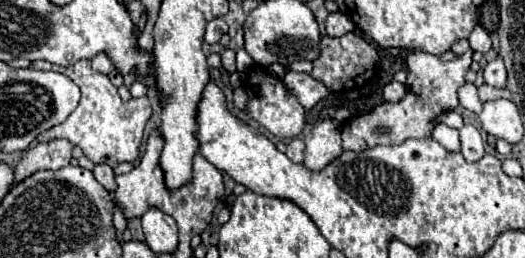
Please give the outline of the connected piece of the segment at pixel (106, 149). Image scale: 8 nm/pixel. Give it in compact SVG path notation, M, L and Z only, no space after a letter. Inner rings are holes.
M37 60L37 62L31 64L31 68L61 72L61 74L69 76L81 88L81 102L73 110L73 114L63 124L41 132L37 136L39 142L65 138L71 144L79 146L83 150L83 154L93 164L109 164L111 168L115 168L115 164L135 162L139 158L139 146L141 146L141 140L143 140L143 130L145 130L145 124L149 122L151 112L153 112L147 96L133 98L129 102L121 100L121 96L117 94L117 88L109 80L109 76L99 74L91 68L91 60L79 60L77 64L67 66L67 68Z

